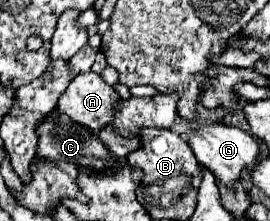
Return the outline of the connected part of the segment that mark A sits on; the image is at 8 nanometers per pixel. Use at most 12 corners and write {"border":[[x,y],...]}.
{"border":[[77,74],[57,110],[99,132],[113,116],[113,86]]}

